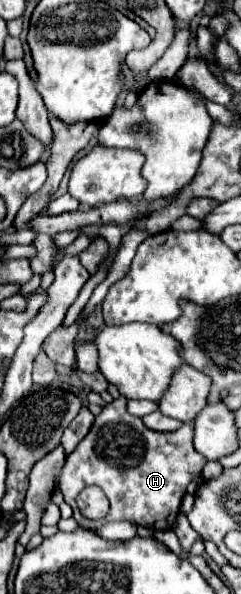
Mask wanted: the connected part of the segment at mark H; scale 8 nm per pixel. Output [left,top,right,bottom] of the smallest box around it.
[60,397,206,529]

